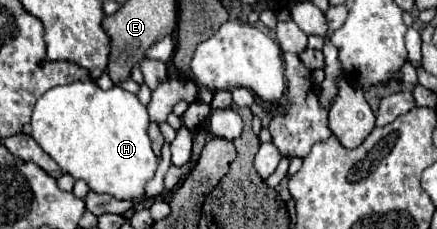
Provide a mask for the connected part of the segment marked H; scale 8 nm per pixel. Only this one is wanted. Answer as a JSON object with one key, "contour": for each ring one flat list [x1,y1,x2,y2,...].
{"contour":[[75,81,69,85,49,89,33,109,33,133,31,137,41,145,41,149,51,155,51,159,73,179,83,179,91,191,101,195,111,195,113,199,137,199,145,195,145,183,155,175,157,157,151,149,147,137,147,127,151,119,147,109,139,103,137,95,127,93,119,85,103,91,91,81]]}

